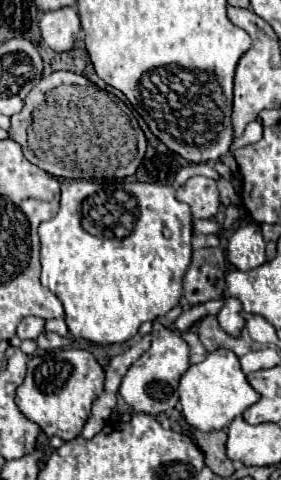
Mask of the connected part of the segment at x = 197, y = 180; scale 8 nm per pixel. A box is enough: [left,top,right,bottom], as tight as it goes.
[177,176,221,220]

